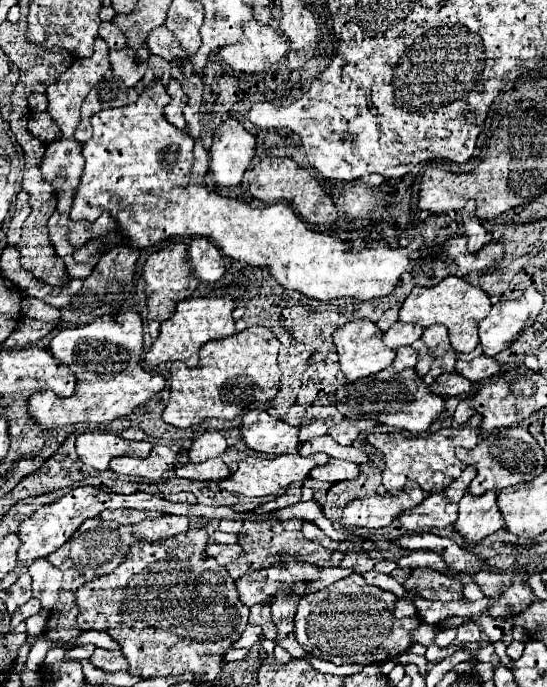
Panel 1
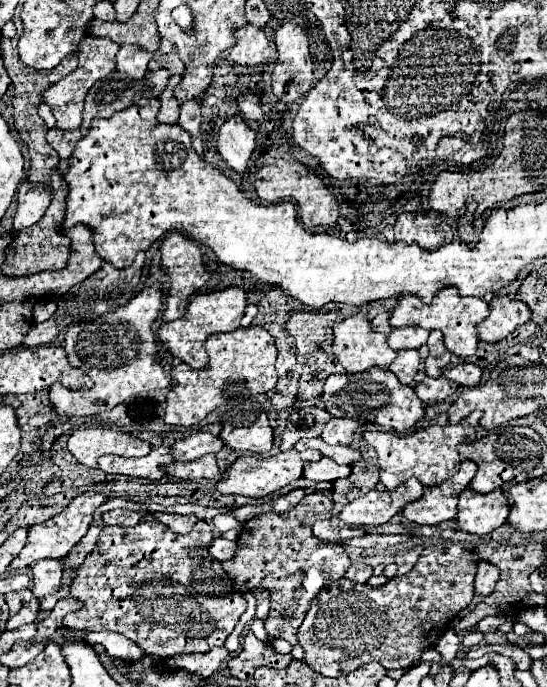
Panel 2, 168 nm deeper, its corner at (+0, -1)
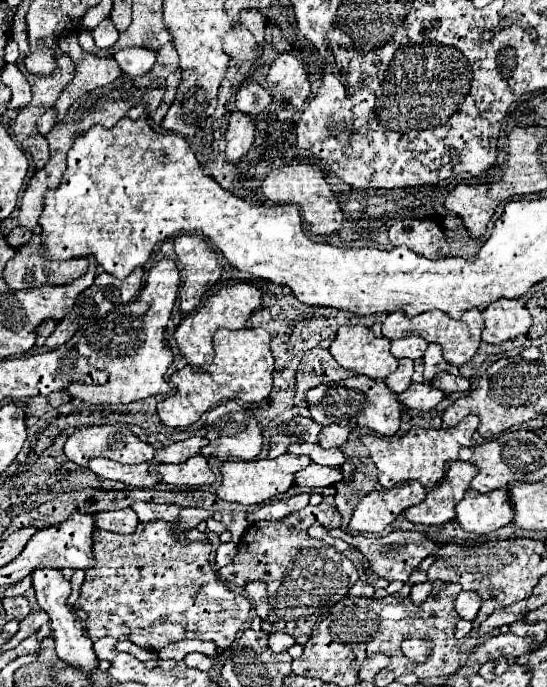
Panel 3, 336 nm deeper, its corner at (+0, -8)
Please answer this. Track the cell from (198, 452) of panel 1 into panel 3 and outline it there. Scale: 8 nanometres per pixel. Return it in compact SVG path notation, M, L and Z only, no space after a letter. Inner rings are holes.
M191 437L185 441L177 441L169 447L161 447L155 451L155 461L157 463L183 463L193 455L201 453L201 447L207 445L205 437Z

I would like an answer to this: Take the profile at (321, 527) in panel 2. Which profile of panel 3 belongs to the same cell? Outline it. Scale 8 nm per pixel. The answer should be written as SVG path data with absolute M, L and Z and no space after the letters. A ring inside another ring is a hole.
M342 529L328 530L330 536L339 538L357 547L361 553L365 553L365 557L369 559L371 567L375 573L379 573L379 577L383 579L389 579L389 581L403 581L407 583L409 575L413 573L413 569L423 561L423 557L431 555L435 545L431 539L423 537L421 533L415 533L415 531L393 531L389 533L387 537L363 537L363 535L349 535Z

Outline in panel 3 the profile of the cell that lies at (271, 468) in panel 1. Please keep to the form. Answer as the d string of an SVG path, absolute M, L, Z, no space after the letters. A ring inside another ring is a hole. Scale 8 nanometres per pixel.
M285 453L277 459L253 459L253 461L225 461L221 465L221 487L217 487L217 497L223 501L235 501L241 505L261 505L271 497L285 493L295 481L295 473L311 465L307 455Z

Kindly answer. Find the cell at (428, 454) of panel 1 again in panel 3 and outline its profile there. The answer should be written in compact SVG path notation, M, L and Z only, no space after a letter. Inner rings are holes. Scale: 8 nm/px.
M469 415L465 417L457 427L451 429L421 429L421 427L411 427L403 437L397 439L385 439L385 437L375 437L375 435L365 435L363 445L369 449L371 459L379 471L379 483L385 489L391 489L397 483L403 481L419 481L425 489L433 489L439 481L443 481L451 461L457 461L457 451L459 447L469 447L471 445L471 435L477 431L479 417Z

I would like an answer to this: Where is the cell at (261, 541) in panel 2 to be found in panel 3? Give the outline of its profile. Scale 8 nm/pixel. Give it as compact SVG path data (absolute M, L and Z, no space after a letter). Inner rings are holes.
M319 503L307 505L281 521L257 521L241 537L235 561L219 569L219 575L237 587L244 587L249 581L267 583L271 613L261 623L265 633L281 631L303 645L311 637L319 613L323 613L327 605L335 605L335 601L345 597L351 585L359 579L355 565L343 553L323 541L311 539L307 533L313 523L328 530L339 528L339 519L341 515L333 505Z

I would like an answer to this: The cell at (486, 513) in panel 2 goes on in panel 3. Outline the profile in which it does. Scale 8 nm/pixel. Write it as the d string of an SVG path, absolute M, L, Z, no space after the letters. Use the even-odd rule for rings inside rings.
M469 489L465 497L455 505L457 521L469 533L491 533L513 519L513 505L507 489L497 489L491 493L475 493Z

